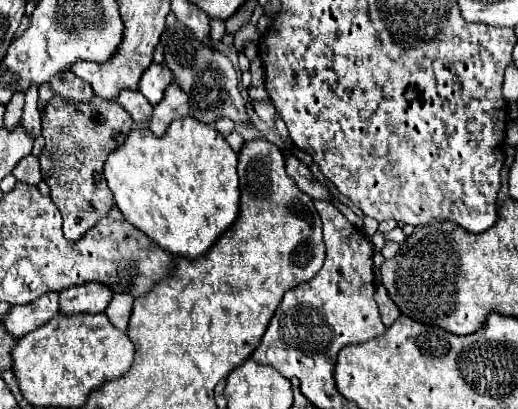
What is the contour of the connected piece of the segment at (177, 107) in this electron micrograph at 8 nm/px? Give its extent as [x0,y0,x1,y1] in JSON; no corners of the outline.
[150,83,188,137]

